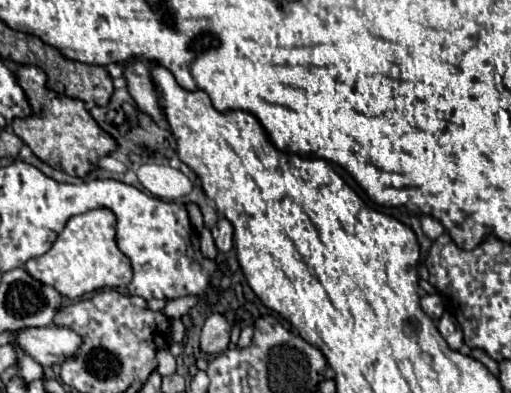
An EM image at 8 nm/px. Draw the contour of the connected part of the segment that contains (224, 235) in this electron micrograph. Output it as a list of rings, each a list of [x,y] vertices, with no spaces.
[[[220,219],[214,227],[212,227],[212,237],[214,237],[214,241],[216,241],[216,247],[218,247],[218,251],[222,251],[222,253],[226,253],[226,251],[230,251],[232,249],[232,245],[234,245],[234,227],[232,227],[232,223],[228,221],[228,219]]]

